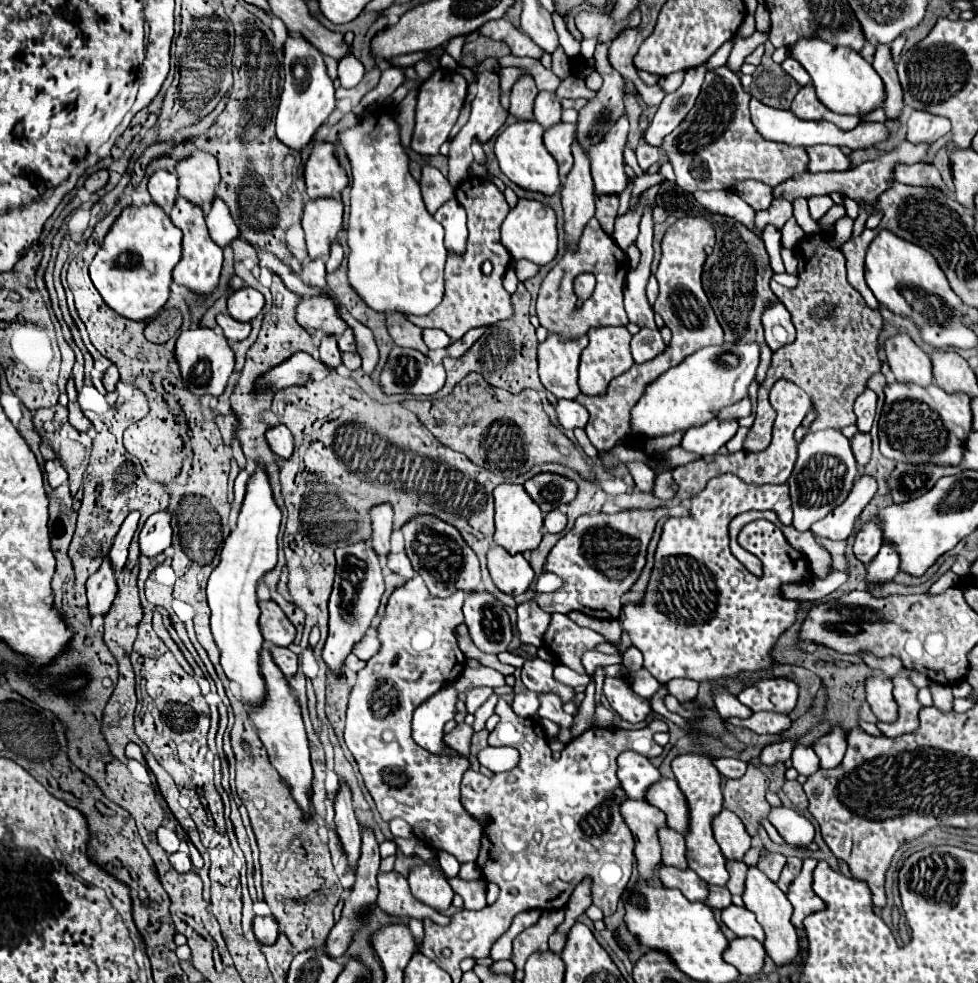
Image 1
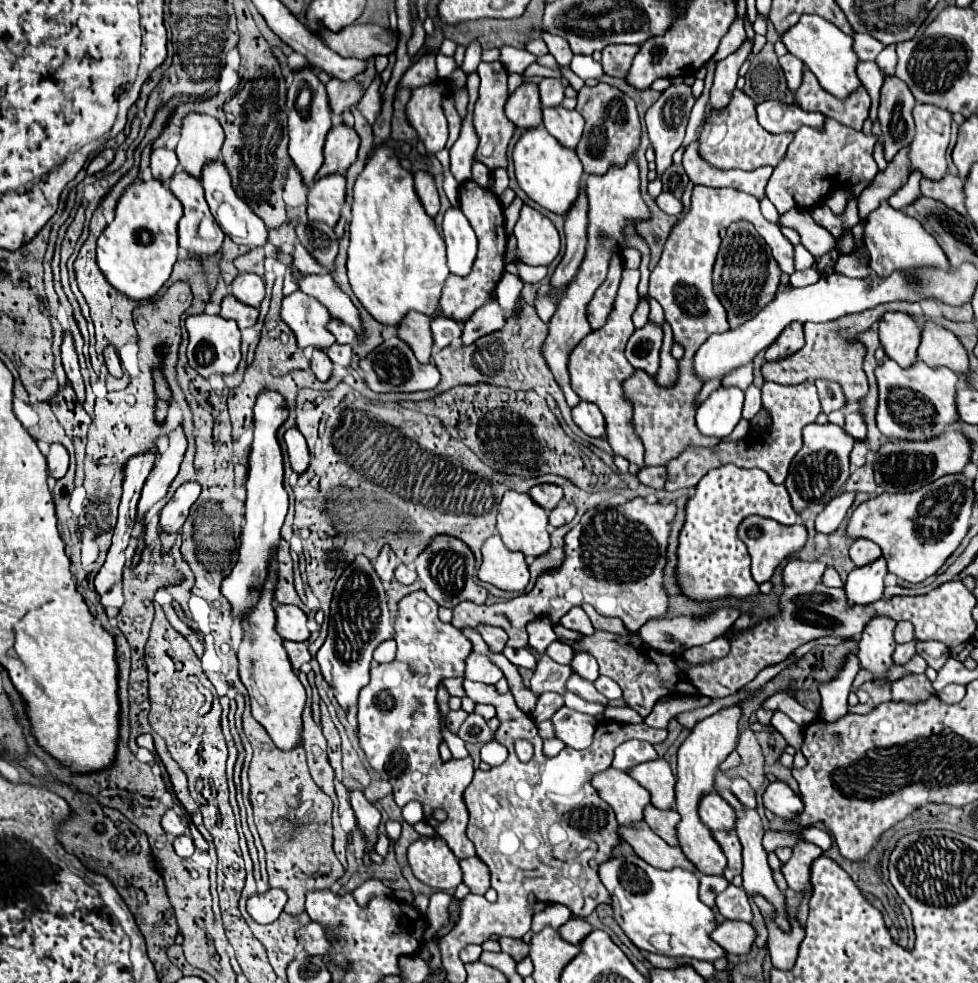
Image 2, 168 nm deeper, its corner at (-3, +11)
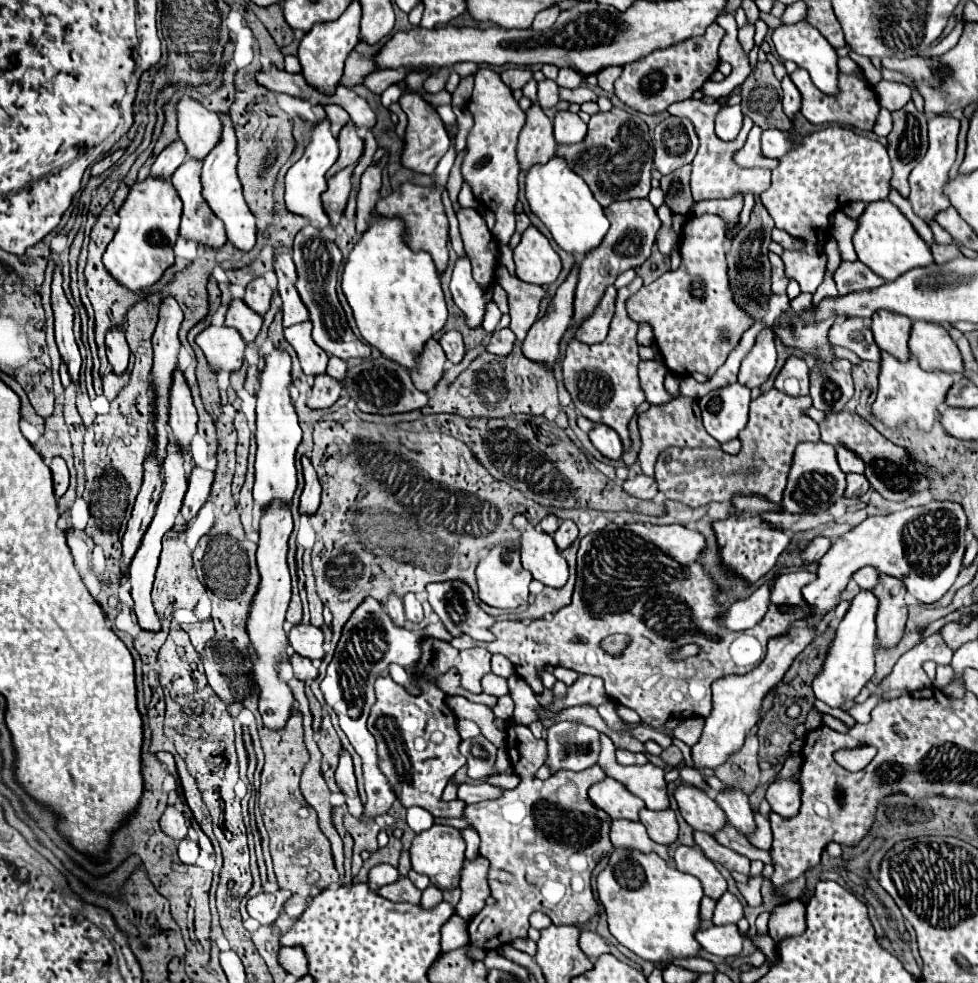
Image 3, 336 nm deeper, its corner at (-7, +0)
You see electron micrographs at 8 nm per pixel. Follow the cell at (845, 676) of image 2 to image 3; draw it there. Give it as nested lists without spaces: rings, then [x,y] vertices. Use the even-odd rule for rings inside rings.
[[[860,591],[852,603],[844,619],[836,629],[836,639],[830,645],[828,657],[824,661],[822,671],[812,681],[812,689],[816,699],[830,707],[842,707],[846,703],[846,695],[858,695],[860,689],[874,675],[874,645],[876,645],[876,611],[878,597],[872,591]]]

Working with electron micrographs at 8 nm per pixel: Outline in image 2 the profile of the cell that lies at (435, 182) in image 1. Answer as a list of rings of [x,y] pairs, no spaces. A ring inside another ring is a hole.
[[[417,171],[413,173],[414,177],[414,190],[426,210],[426,214],[430,218],[434,218],[440,210],[440,198],[438,198],[438,190],[434,186],[434,178],[424,174],[424,171]]]

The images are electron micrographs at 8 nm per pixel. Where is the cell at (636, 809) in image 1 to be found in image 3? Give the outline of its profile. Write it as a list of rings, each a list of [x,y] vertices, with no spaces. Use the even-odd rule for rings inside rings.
[[[606,777],[600,783],[594,783],[588,791],[590,801],[606,811],[612,819],[628,819],[628,821],[640,821],[638,811],[644,807],[644,801],[632,795],[622,783],[618,783],[612,777]]]

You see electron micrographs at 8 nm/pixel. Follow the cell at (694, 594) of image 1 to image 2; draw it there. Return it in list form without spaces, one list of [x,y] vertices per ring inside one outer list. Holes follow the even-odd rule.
[[[726,464],[710,470],[700,480],[696,494],[686,504],[686,526],[682,528],[678,546],[678,582],[684,594],[692,600],[716,600],[724,596],[744,598],[758,592],[758,584],[750,576],[746,544],[738,538],[738,526],[752,514],[772,518],[784,526],[800,522],[800,516],[790,506],[784,484],[770,482],[768,474],[758,468],[744,470]]]

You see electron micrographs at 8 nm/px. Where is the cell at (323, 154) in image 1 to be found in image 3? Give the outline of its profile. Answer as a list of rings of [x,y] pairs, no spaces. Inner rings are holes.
[[[354,123],[342,127],[338,135],[338,145],[340,145],[340,157],[334,163],[334,167],[330,167],[330,173],[326,173],[326,179],[334,177],[338,171],[342,171],[348,165],[356,165],[364,153],[364,141],[358,137]]]

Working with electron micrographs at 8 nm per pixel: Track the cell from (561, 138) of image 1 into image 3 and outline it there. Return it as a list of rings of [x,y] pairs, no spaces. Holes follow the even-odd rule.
[[[558,111],[554,115],[554,137],[560,145],[580,143],[586,137],[586,123],[572,111]]]

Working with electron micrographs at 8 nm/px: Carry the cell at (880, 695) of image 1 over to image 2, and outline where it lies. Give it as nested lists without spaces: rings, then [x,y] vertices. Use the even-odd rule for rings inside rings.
[[[874,616],[858,642],[858,660],[860,666],[876,676],[884,676],[892,662],[892,652],[896,648],[894,642],[894,628],[896,620],[888,616]]]

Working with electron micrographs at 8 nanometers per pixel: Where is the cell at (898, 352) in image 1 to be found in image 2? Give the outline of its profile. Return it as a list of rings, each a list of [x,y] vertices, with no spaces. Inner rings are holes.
[[[886,312],[878,320],[878,336],[886,354],[902,368],[916,362],[916,350],[920,342],[920,328],[912,316],[904,312]]]

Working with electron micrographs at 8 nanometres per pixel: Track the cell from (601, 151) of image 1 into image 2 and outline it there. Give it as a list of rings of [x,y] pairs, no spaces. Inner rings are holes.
[[[636,160],[628,162],[622,170],[608,170],[604,176],[588,176],[586,178],[586,194],[588,194],[588,246],[586,246],[586,258],[580,264],[580,270],[576,278],[570,282],[564,298],[558,302],[556,312],[548,324],[548,338],[544,346],[544,358],[554,368],[554,374],[566,394],[566,402],[570,408],[574,408],[580,398],[574,394],[566,370],[566,362],[570,356],[570,350],[586,336],[590,334],[590,324],[586,320],[586,306],[592,300],[596,288],[604,282],[608,274],[608,264],[616,252],[622,254],[626,244],[626,226],[638,224],[640,220],[650,220],[650,210],[642,200],[640,194],[640,178],[638,178],[638,164]]]

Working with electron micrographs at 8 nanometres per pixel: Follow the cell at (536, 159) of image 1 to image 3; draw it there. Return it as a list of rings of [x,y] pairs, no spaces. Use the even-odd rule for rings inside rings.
[[[554,155],[546,165],[534,165],[526,171],[526,199],[532,213],[544,221],[554,241],[572,255],[584,255],[598,247],[608,231],[608,219],[600,203],[590,193],[590,187],[578,177],[566,163],[564,157]]]

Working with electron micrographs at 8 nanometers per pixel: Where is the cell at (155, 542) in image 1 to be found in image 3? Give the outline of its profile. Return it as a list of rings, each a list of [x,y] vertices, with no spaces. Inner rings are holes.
[[[198,467],[192,471],[192,479],[190,479],[182,509],[180,509],[180,515],[182,515],[184,521],[194,519],[196,513],[200,511],[200,507],[206,503],[206,499],[210,495],[212,477],[214,477],[212,471],[204,471],[204,469],[198,469]]]

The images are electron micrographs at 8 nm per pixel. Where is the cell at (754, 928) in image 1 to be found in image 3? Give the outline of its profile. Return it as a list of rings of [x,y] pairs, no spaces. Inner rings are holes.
[[[724,893],[714,909],[714,925],[728,925],[728,923],[738,923],[744,917],[744,905],[738,901],[736,895]]]

